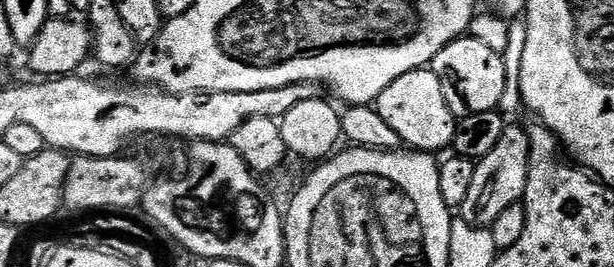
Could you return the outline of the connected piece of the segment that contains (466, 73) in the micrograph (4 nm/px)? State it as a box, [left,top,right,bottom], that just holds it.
[430,36,507,120]

